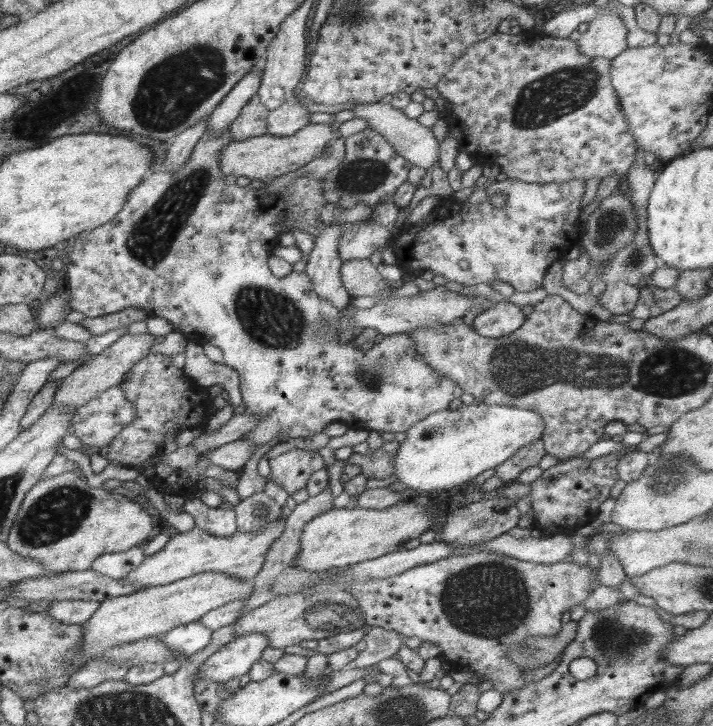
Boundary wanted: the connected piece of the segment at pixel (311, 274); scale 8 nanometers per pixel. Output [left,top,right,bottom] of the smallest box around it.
[305,223,352,311]

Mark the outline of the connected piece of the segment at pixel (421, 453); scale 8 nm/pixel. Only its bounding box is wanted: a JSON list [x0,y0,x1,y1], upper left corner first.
[393,402,545,496]

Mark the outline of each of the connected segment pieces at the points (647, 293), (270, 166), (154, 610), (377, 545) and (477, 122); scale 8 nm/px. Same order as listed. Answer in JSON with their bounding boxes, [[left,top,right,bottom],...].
[[629,284,683,320],[220,124,340,182],[78,573,252,658],[292,501,438,572],[436,28,636,183]]

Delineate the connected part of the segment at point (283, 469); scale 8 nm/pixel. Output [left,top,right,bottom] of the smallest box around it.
[270,450,324,495]

